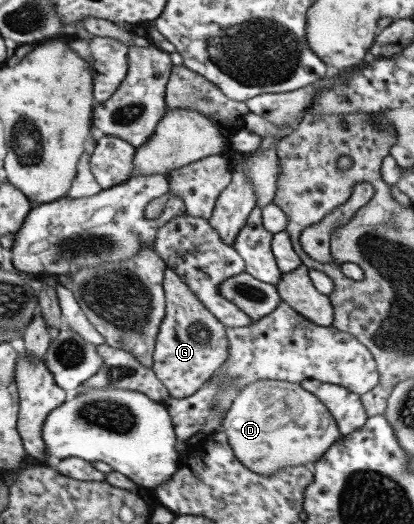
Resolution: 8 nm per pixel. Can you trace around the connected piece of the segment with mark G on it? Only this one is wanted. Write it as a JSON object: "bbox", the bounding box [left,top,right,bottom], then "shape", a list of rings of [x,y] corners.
{"bbox":[150,268,228,399],"shape":[[[165,268],[162,287],[165,314],[156,333],[150,368],[167,389],[170,398],[184,399],[204,385],[225,362],[228,355],[226,327],[204,307],[172,268]]]}

